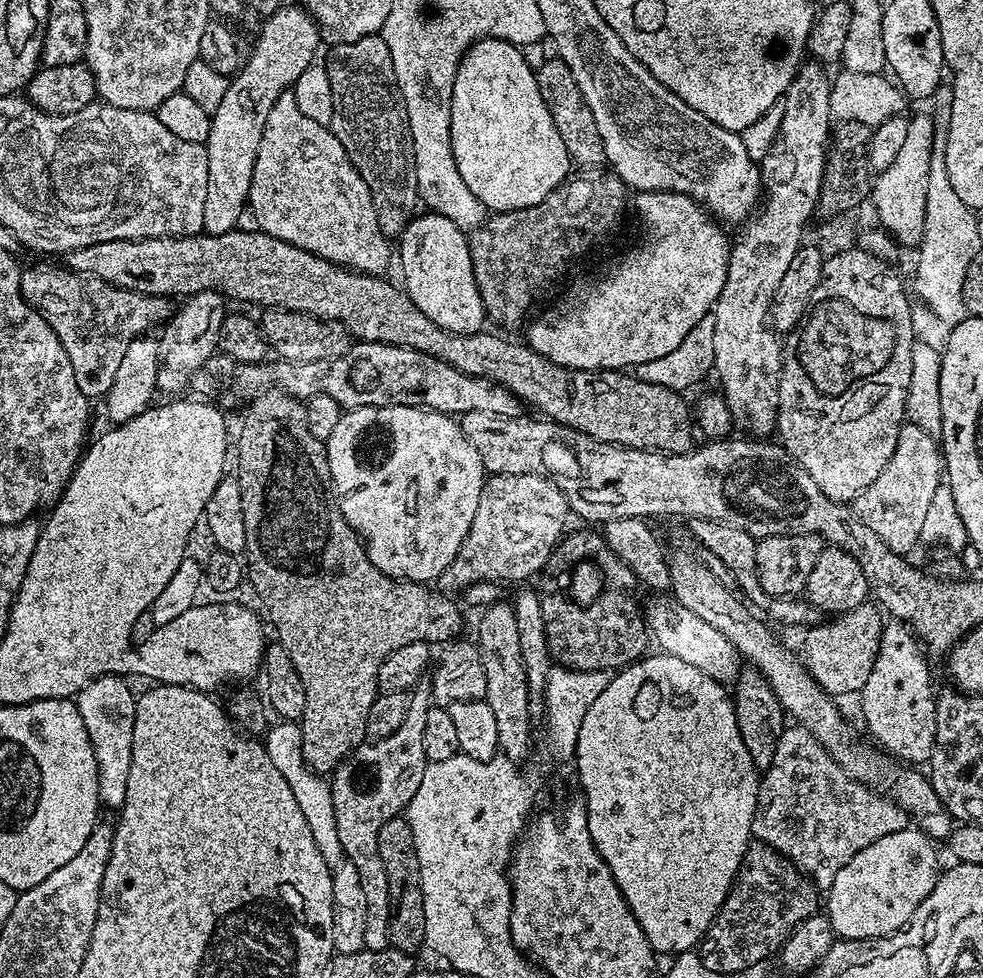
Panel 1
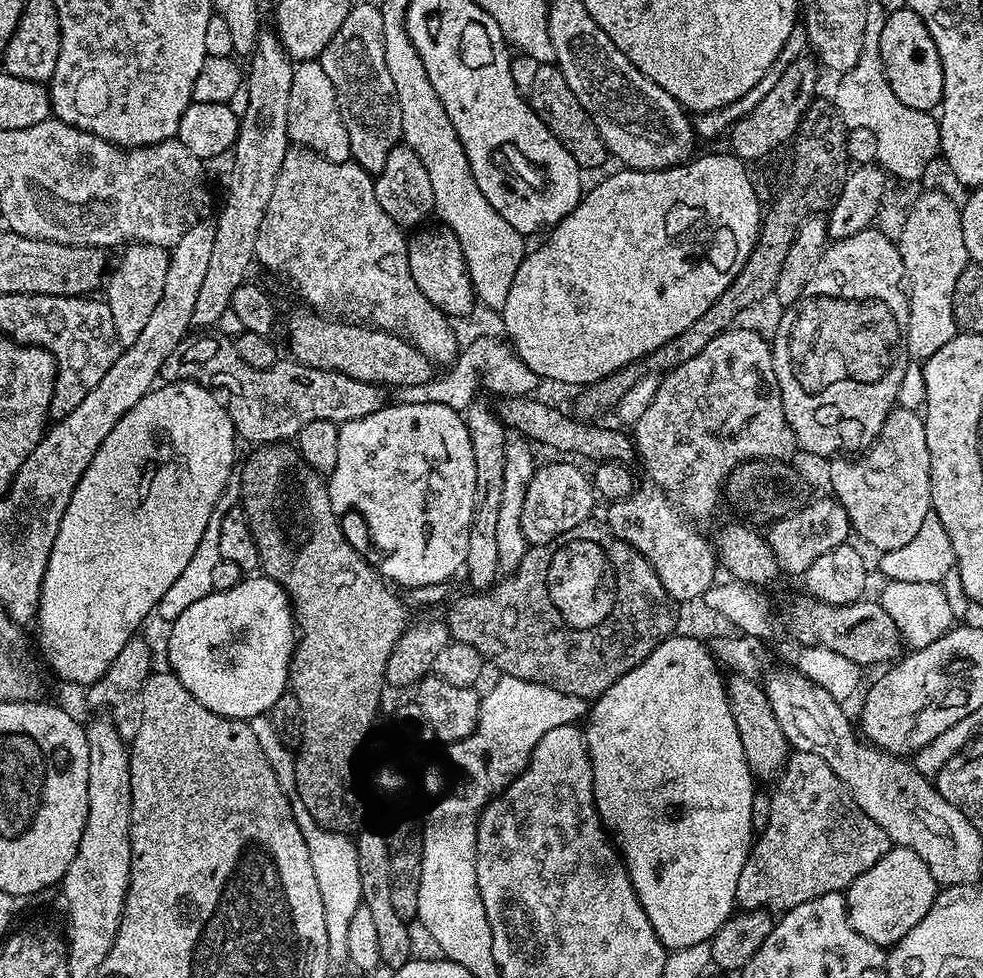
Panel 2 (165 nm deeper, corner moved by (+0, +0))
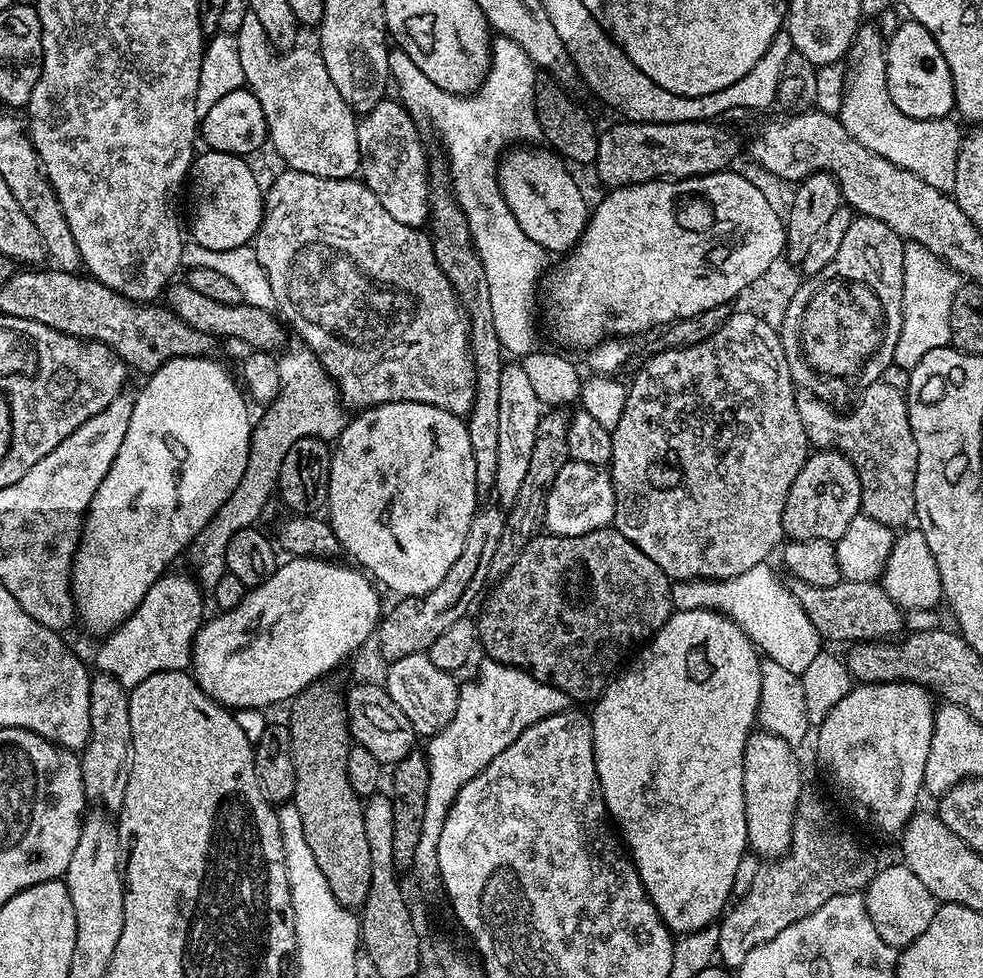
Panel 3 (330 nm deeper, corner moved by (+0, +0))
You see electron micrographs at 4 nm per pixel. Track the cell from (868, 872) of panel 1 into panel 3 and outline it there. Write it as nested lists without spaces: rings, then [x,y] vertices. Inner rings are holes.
[[[897,862],[893,868],[881,867],[876,877],[868,883],[866,889],[870,922],[874,922],[874,930],[890,947],[903,950],[919,938],[930,926],[938,907],[936,897],[918,882],[918,878],[903,863]]]

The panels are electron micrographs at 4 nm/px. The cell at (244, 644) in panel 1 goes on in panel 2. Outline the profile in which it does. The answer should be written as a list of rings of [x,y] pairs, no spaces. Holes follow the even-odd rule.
[[[252,574],[247,578],[241,579],[240,584],[230,590],[212,591],[206,598],[198,598],[198,602],[194,602],[194,606],[189,606],[187,610],[182,610],[182,614],[178,614],[178,618],[171,621],[169,628],[172,629],[168,632],[169,665],[167,664],[167,667],[172,675],[180,679],[182,686],[186,686],[186,690],[190,690],[192,696],[198,702],[202,702],[202,706],[206,706],[214,714],[229,716],[232,720],[247,720],[250,722],[255,716],[271,713],[274,702],[278,702],[278,698],[289,687],[288,663],[292,661],[292,650],[298,633],[294,627],[292,606],[288,603],[287,594],[282,590],[282,586],[278,586],[278,582],[274,582],[269,576]]]

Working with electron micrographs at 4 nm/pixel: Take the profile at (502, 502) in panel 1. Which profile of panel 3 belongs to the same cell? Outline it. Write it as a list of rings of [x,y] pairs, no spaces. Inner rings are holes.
[[[569,459],[565,462],[548,491],[543,527],[554,536],[581,536],[599,528],[607,528],[615,519],[616,495],[609,475],[584,461]]]

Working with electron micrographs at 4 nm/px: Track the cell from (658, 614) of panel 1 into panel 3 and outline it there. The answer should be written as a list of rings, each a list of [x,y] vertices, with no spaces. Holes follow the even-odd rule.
[[[752,730],[744,747],[742,794],[746,806],[746,830],[751,851],[764,858],[774,858],[786,852],[792,840],[792,818],[800,799],[800,764],[794,748],[778,734],[767,730]]]

